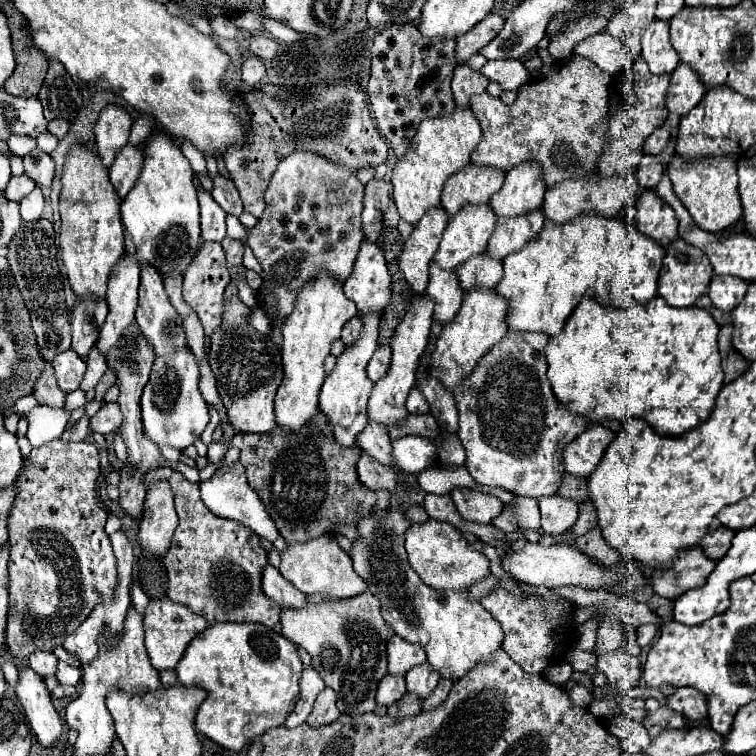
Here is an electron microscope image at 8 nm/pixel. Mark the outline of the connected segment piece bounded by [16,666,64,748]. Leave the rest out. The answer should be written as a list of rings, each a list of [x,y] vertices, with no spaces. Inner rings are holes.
[[[30,666],[20,668],[20,678],[16,682],[16,696],[24,706],[30,728],[34,730],[38,742],[44,748],[54,746],[62,738],[62,722],[52,706],[50,690],[44,678],[38,678]]]

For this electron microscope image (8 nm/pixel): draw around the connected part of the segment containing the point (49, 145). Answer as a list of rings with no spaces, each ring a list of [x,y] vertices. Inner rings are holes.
[[[46,132],[46,134],[40,134],[40,136],[36,138],[36,142],[38,142],[38,148],[40,148],[40,150],[52,152],[52,150],[56,148],[56,144],[58,144],[58,138],[54,138],[54,136],[50,136],[50,134]]]

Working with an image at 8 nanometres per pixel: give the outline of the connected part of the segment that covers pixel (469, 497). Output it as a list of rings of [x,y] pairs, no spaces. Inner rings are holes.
[[[454,488],[450,498],[464,520],[478,524],[492,524],[492,520],[498,518],[504,508],[500,498],[470,488]]]

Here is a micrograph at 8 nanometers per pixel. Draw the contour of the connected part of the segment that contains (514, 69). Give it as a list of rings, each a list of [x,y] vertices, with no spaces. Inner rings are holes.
[[[488,60],[488,64],[482,68],[482,74],[488,80],[502,84],[504,90],[518,90],[530,78],[520,60]]]

